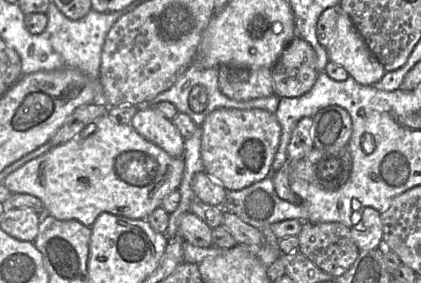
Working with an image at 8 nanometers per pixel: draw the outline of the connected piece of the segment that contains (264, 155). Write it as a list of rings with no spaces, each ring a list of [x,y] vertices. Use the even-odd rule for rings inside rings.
[[[218,108],[202,124],[201,159],[204,171],[226,190],[241,190],[272,174],[271,166],[281,138],[281,126],[275,114],[262,109]]]

